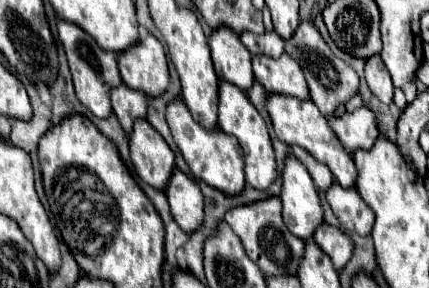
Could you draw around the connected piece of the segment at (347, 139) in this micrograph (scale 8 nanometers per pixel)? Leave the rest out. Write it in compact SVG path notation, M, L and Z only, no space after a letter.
M360 107L354 113L344 113L342 117L328 117L332 131L348 153L356 149L370 149L378 139L376 117L368 107Z

